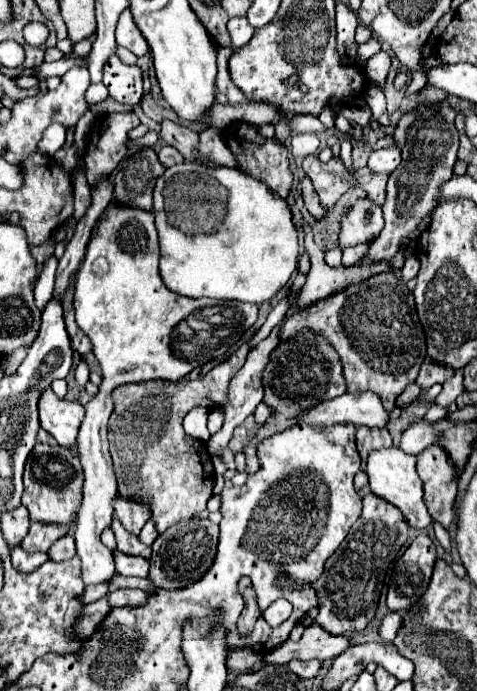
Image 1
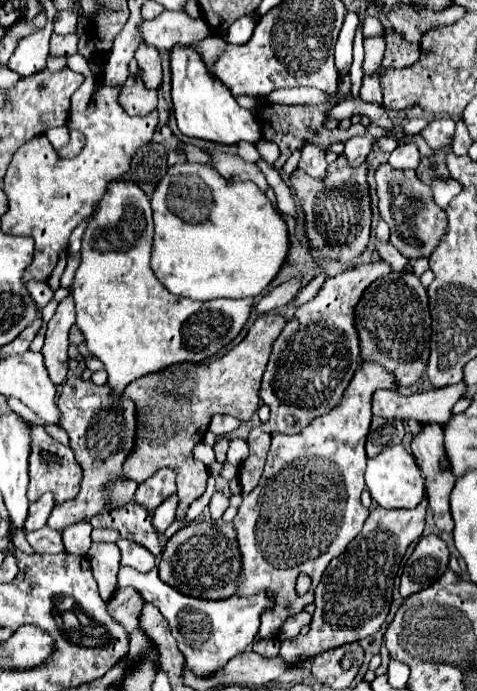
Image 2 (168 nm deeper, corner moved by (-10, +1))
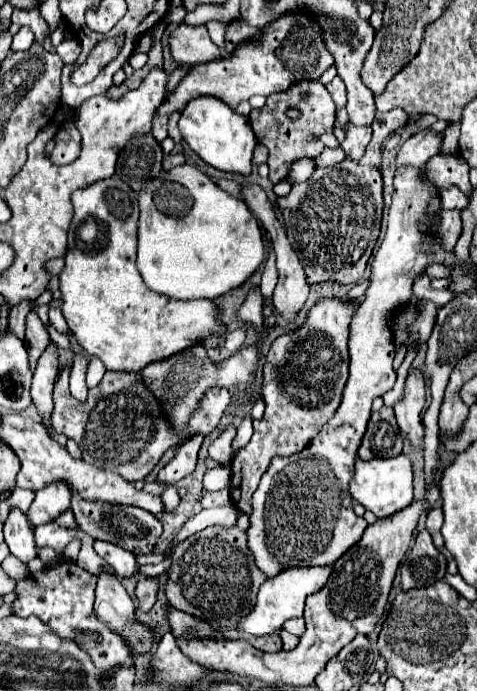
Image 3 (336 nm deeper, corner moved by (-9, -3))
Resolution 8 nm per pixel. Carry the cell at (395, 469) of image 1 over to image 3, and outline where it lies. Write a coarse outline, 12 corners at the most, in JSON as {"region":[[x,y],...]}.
{"region":[[407,455],[355,463],[351,495],[377,519],[413,501]]}

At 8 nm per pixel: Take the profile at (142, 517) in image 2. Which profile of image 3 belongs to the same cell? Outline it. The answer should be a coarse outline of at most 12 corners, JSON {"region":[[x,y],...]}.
{"region":[[71,497],[79,527],[135,555],[161,535],[157,515]]}

